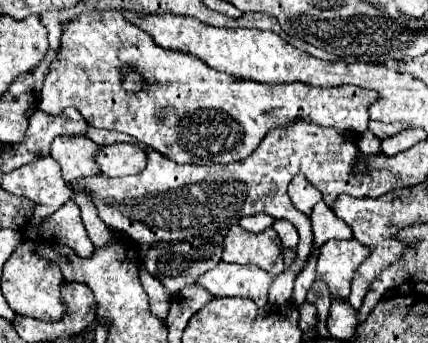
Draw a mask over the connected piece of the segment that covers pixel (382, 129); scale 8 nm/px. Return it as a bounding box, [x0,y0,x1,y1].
[368,122,410,140]

